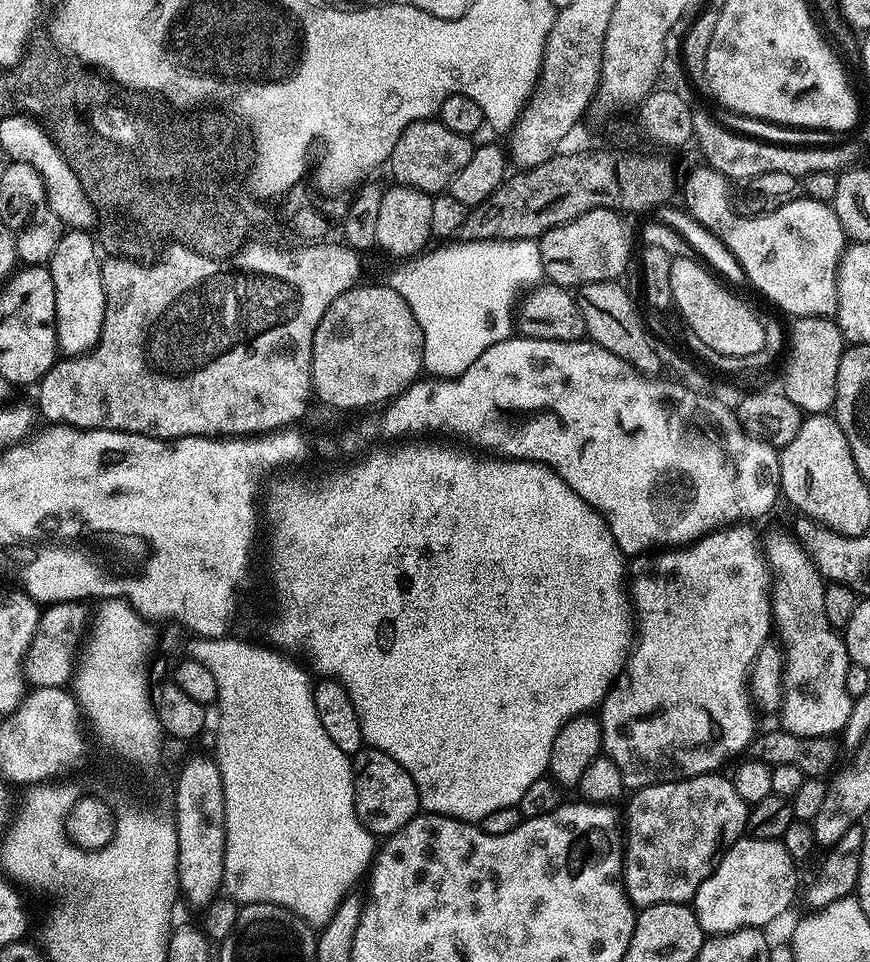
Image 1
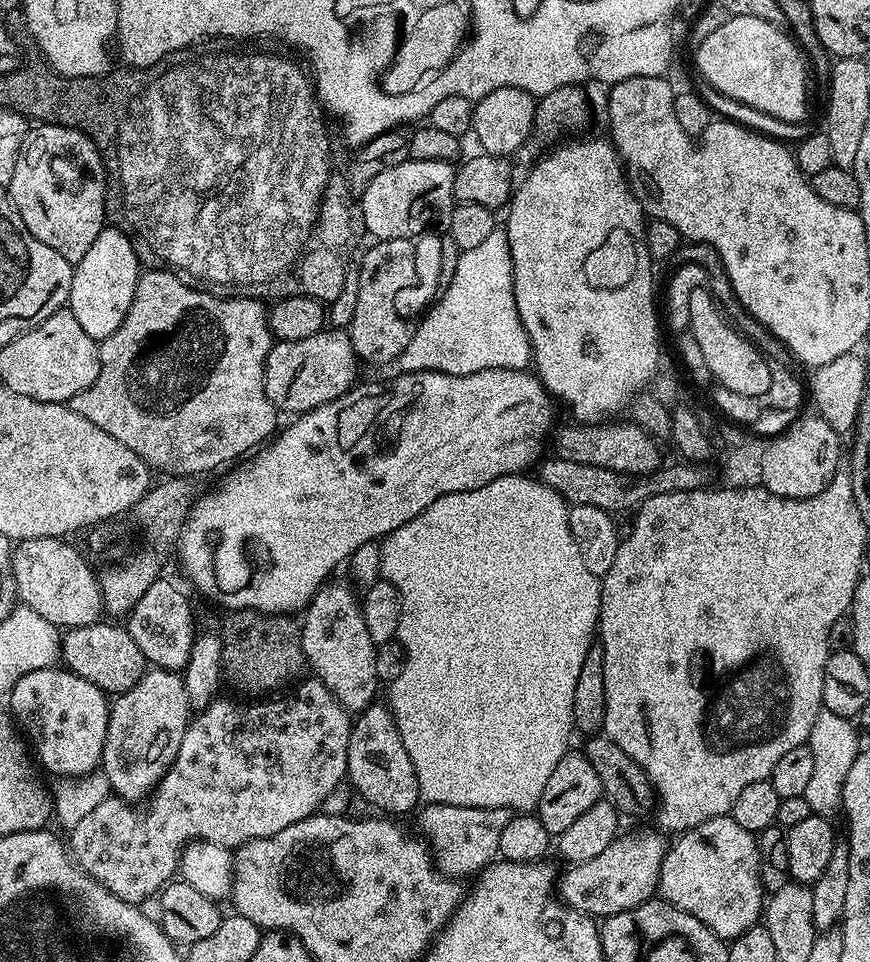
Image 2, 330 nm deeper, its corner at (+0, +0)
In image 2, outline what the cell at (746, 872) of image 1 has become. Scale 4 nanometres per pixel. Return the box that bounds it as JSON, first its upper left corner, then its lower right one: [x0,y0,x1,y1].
[659,815,766,942]

